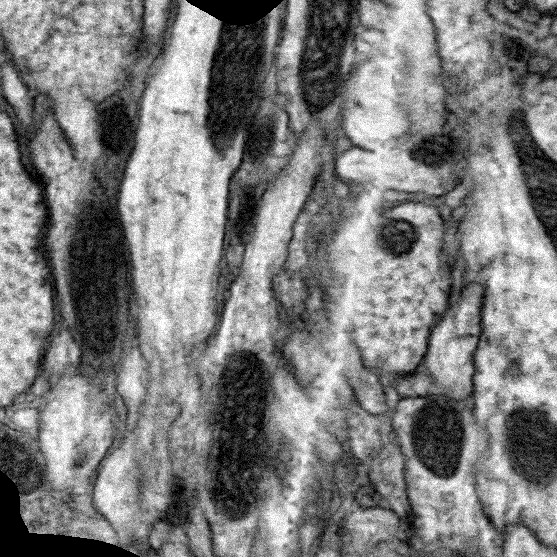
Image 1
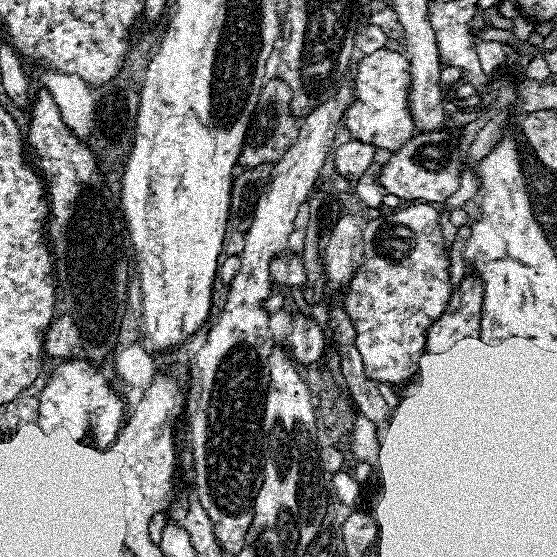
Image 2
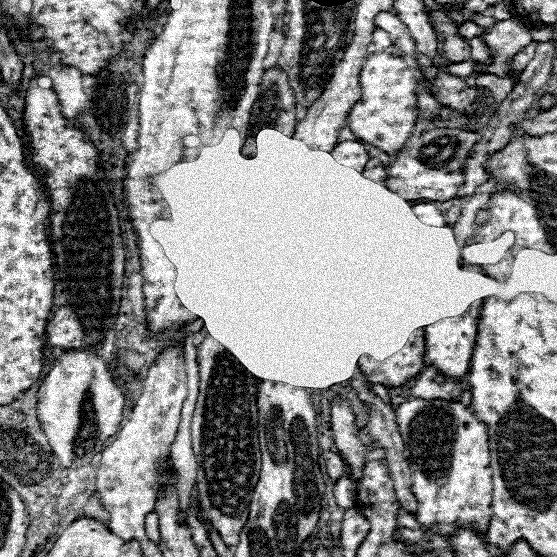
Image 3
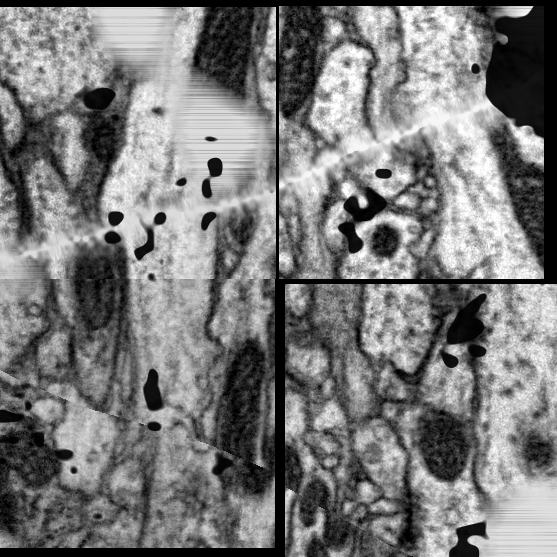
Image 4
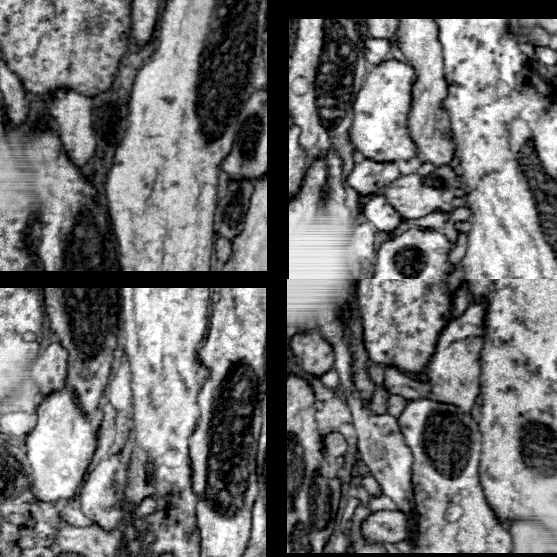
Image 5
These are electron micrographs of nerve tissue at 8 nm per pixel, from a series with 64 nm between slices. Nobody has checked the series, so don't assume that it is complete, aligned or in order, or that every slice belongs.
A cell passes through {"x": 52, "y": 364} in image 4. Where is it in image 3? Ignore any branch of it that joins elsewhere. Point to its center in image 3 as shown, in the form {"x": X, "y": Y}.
{"x": 64, "y": 332}

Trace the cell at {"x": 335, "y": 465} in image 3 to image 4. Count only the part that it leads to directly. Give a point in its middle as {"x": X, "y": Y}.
{"x": 323, "y": 443}

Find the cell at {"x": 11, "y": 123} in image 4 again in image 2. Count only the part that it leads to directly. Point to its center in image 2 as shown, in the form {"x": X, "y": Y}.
{"x": 14, "y": 80}

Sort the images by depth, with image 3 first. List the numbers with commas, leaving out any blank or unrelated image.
3, 2, 1, 5, 4

